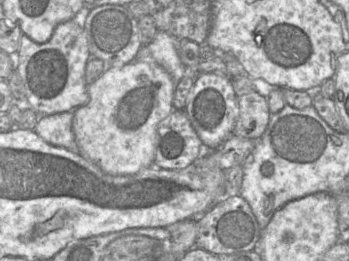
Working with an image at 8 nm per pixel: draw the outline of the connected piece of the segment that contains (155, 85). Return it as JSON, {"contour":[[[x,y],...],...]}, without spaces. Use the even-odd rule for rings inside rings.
{"contour":[[[134,60],[119,66],[107,66],[104,72],[92,83],[88,84],[88,101],[74,110],[72,129],[80,154],[87,160],[97,164],[104,172],[111,175],[131,175],[154,164],[156,137],[160,126],[168,119],[173,107],[176,83],[170,74],[160,65],[150,61]]]}

